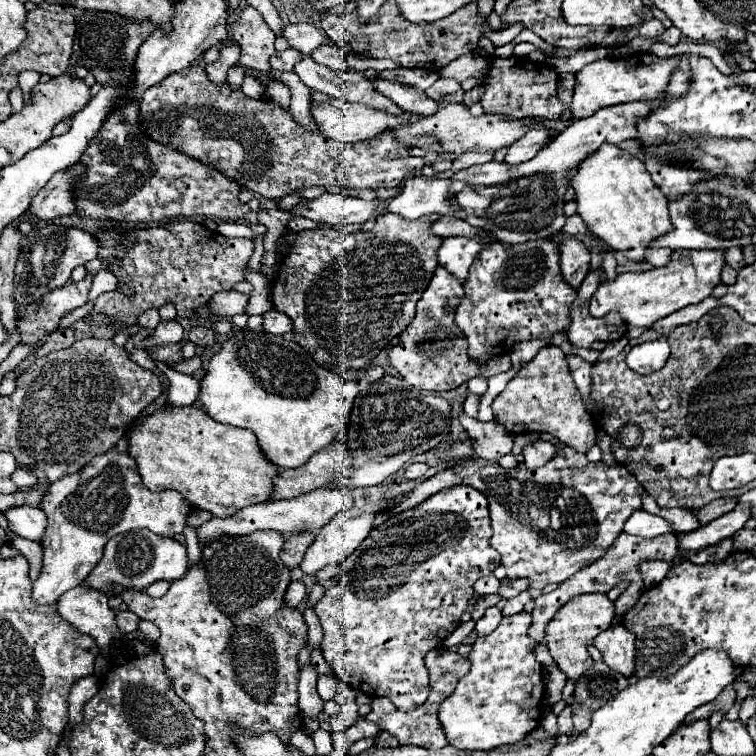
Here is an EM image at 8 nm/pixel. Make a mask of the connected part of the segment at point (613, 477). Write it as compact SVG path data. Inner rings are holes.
M564 446L548 464L536 470L506 470L500 464L492 464L482 458L446 468L444 472L418 482L394 508L394 514L410 510L428 500L428 496L458 484L472 486L486 494L494 530L490 544L502 556L502 564L508 574L506 578L528 578L530 588L538 590L546 584L560 584L574 572L602 558L602 554L622 534L624 522L630 514L642 510L644 494L642 484L638 484L636 476L622 464L608 466L604 462L588 462L586 454L578 454L574 448ZM550 484L560 484L560 502L556 502L556 506L552 506L554 502L550 500Z

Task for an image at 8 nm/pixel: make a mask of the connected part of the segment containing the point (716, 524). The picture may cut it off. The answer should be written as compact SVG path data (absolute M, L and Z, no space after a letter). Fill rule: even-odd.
M738 504L732 512L724 514L718 520L712 520L706 526L700 526L694 532L678 534L678 542L682 550L700 550L706 546L714 546L724 538L730 538L734 532L744 528L750 518L750 504Z

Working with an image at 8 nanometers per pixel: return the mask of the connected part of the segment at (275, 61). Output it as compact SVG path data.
M282 50L282 52L276 52L272 58L270 58L270 66L274 70L282 70L282 72L290 72L294 70L294 64L302 58L302 54L298 50Z

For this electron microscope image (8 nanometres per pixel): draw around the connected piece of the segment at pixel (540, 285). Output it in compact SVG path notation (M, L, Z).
M552 240L486 246L476 256L464 290L466 296L458 306L456 324L466 334L470 344L468 354L480 364L508 354L518 342L540 338L552 344L554 332L566 334L570 326L570 304L576 296L576 290L562 280L558 244Z

